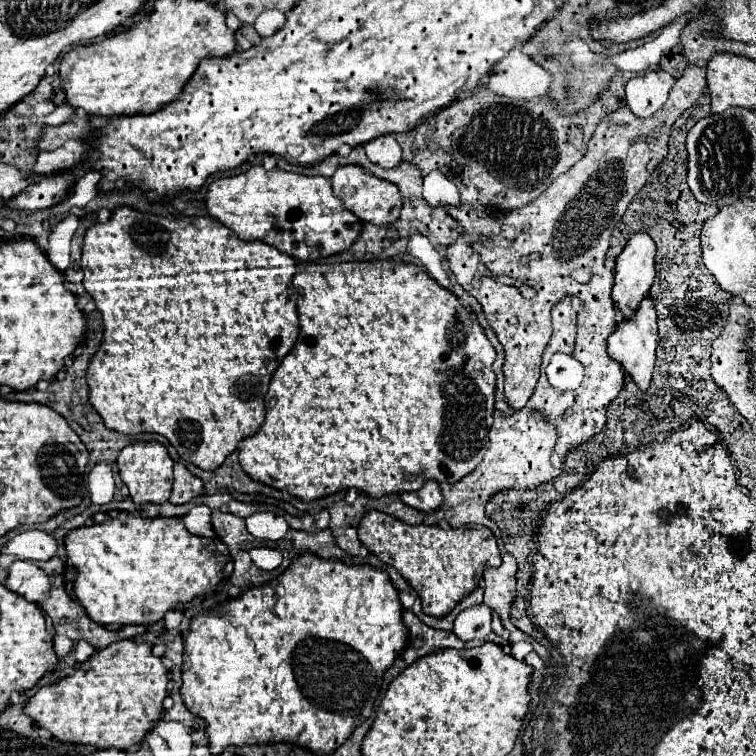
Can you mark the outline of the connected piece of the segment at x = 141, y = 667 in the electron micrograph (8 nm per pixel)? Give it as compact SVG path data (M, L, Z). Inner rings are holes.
M119 640L103 650L97 650L91 660L77 664L73 676L41 688L27 702L25 714L61 742L89 744L97 750L131 750L161 718L167 682L167 668L161 658L151 654L149 644Z

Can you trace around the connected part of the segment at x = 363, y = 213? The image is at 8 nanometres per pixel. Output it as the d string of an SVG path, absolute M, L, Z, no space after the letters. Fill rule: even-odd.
M341 166L341 168L337 168L337 172L331 178L331 184L333 184L333 192L337 194L337 198L343 200L345 208L349 208L363 222L377 224L377 226L389 226L399 218L399 216L389 214L393 208L401 208L399 188L395 184L389 184L387 180L371 176L361 166Z

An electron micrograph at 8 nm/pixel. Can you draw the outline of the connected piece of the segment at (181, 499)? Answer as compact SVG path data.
M181 462L175 464L175 480L173 480L173 492L169 502L171 504L187 504L195 496L203 492L201 478L193 476Z

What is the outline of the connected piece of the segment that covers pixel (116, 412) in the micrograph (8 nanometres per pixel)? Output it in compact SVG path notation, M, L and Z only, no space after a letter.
M119 208L111 214L109 222L93 224L85 234L81 270L85 274L83 286L95 300L97 308L103 314L105 334L103 344L89 362L87 380L91 388L91 406L103 418L103 424L121 434L139 434L139 432L157 432L165 436L179 456L203 470L219 468L225 458L237 450L239 442L253 436L265 418L265 394L271 382L273 372L281 360L291 352L299 336L299 318L297 318L297 292L293 288L293 276L297 274L296 260L279 252L273 246L261 242L243 242L237 234L225 228L213 218L163 218L137 212L133 208Z

